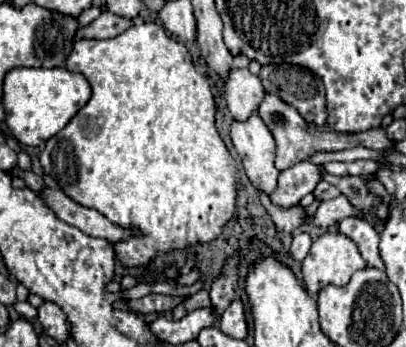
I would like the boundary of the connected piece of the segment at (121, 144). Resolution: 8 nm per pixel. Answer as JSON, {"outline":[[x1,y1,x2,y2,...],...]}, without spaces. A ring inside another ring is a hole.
{"outline":[[148,22,148,24,132,26,126,32,122,32,120,36,116,36,116,38,108,38,108,40,82,38,82,40,76,40,74,48,72,48,72,52,70,52,70,56,66,60,66,68,70,72,80,72,80,74,84,74,88,78,88,82,92,86,92,98,88,100,88,104,84,108,78,110,78,114,58,134,54,134,46,142,44,150,40,152,40,164,42,164,42,168,44,168,44,172,48,176,54,176,58,186,62,186,62,192,66,196,70,196,72,200,80,202,82,206,88,206,88,208,94,208,94,210,102,212,114,224,120,224,120,226,126,226,126,228,130,228,130,226,140,228,138,238,130,238,130,240,114,244,114,252,116,252,118,260,122,264,126,264,126,266,146,266,160,252,170,252,170,250,176,250,176,248,194,246,198,242,216,240,218,234,222,232,222,226,236,212,236,178,234,178,236,168,234,168,234,160,232,160,226,144,222,142,222,138,220,138,220,134,218,134,218,130,214,126,214,122,216,122,216,102,214,102,208,78,196,72,186,46,182,42,178,42,176,38,170,38,160,24]]}

